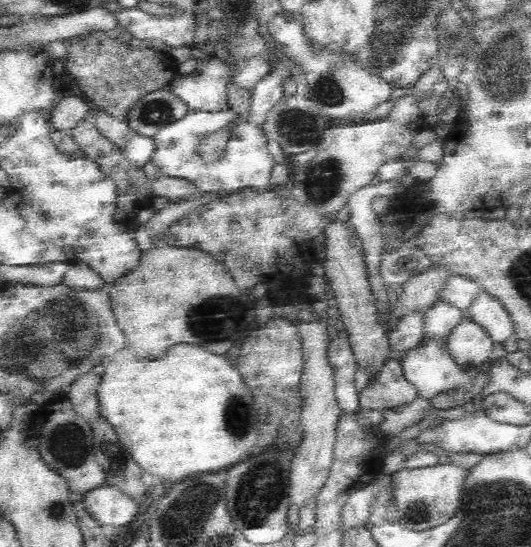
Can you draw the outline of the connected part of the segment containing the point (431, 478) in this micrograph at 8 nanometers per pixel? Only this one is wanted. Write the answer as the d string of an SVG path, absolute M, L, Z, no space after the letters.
M439 464L429 468L415 468L415 470L401 469L392 475L393 500L400 512L401 521L411 530L427 531L434 526L447 523L461 503L463 484L468 476L468 470L459 468L455 464Z

